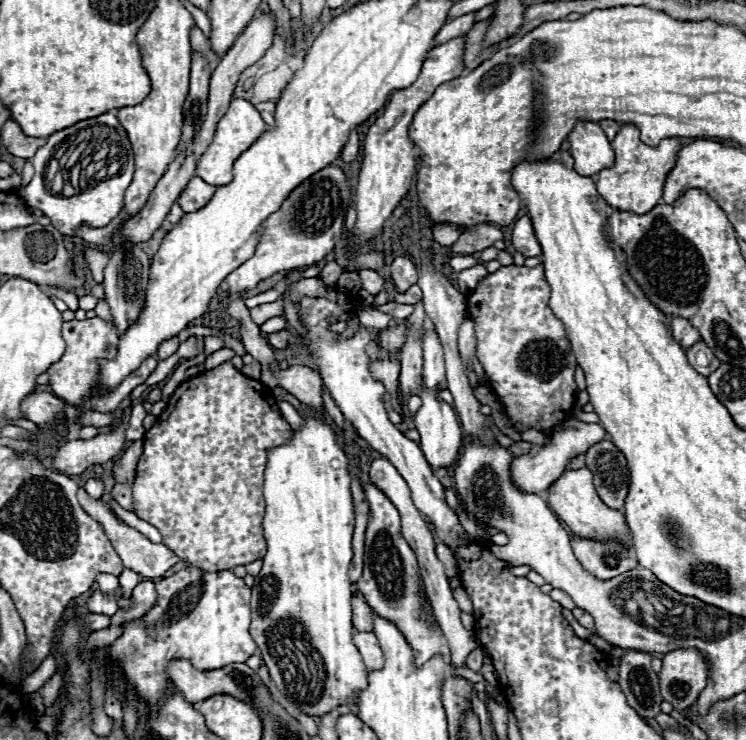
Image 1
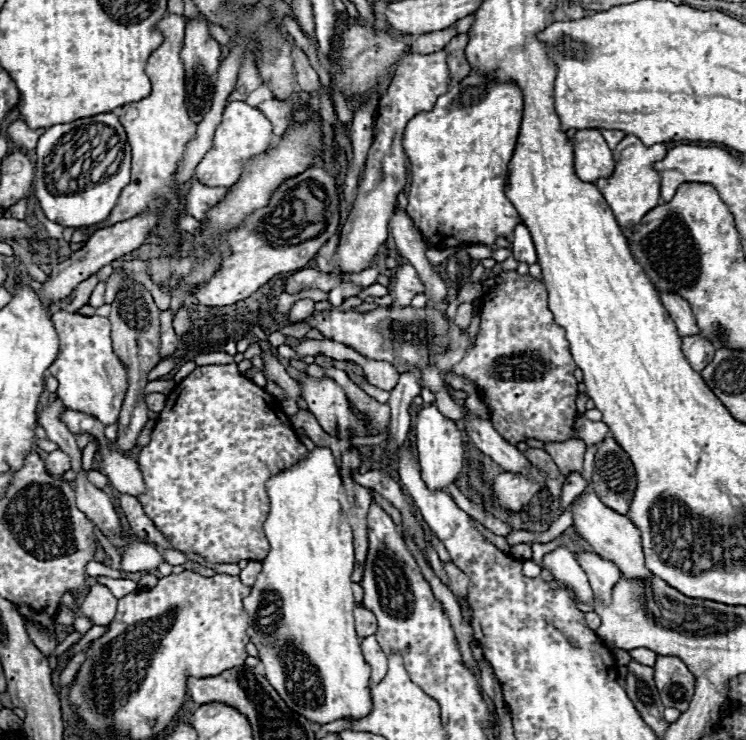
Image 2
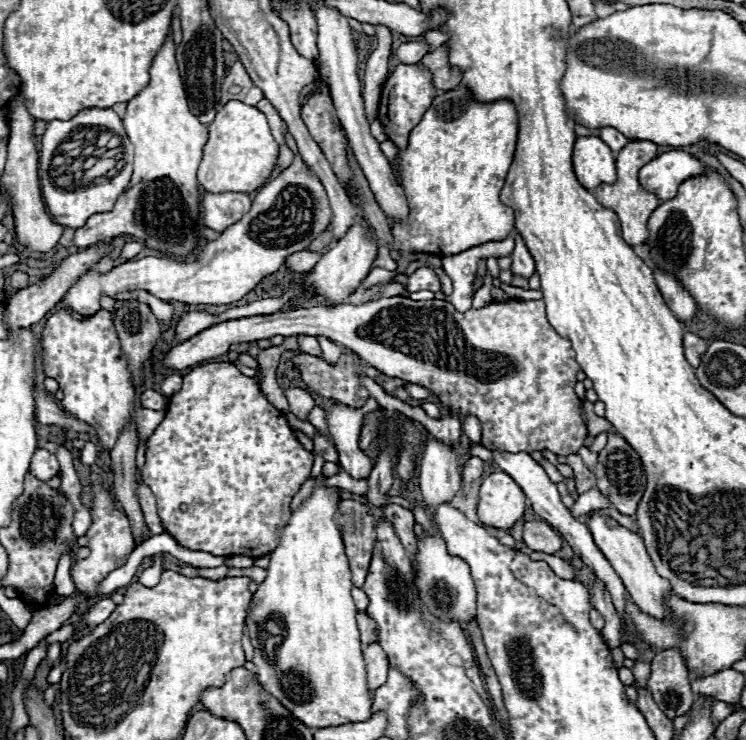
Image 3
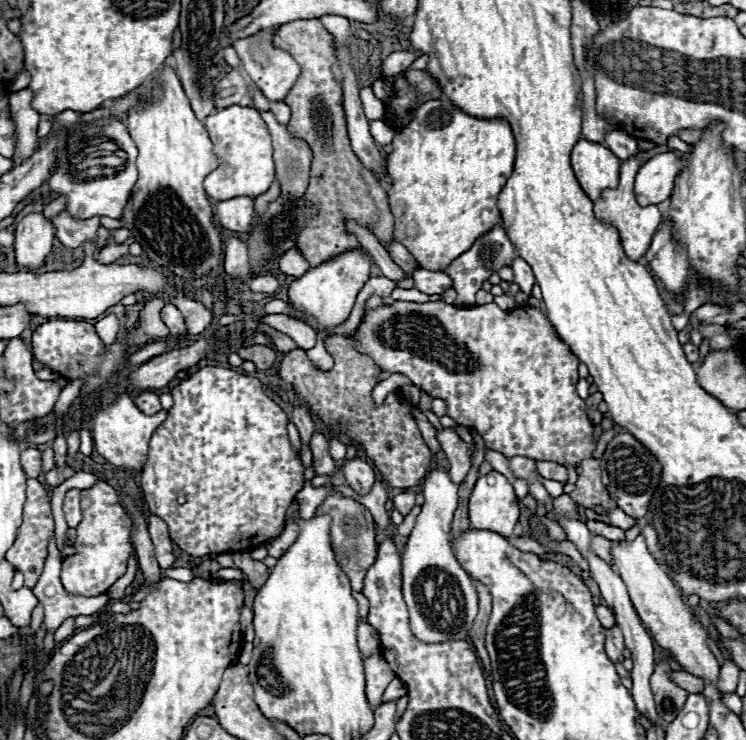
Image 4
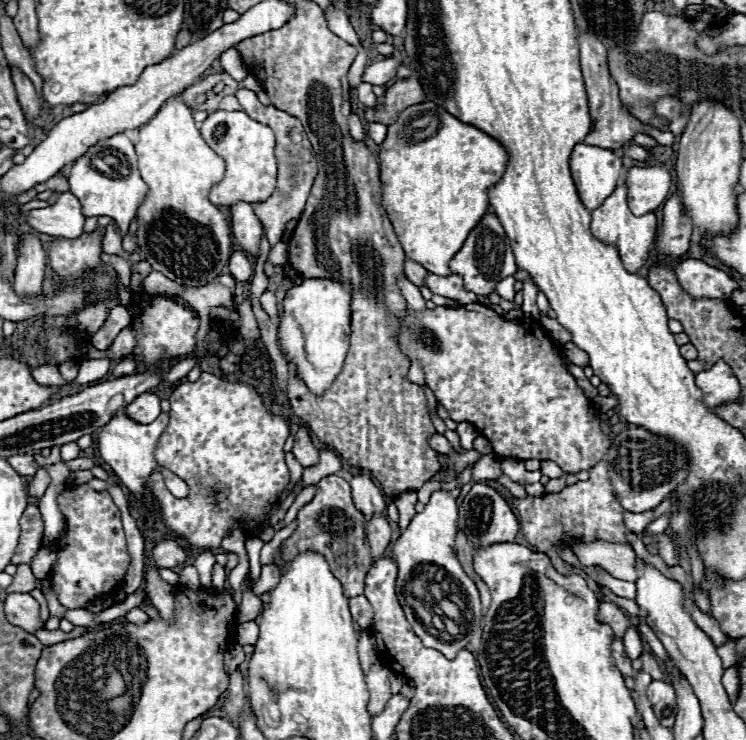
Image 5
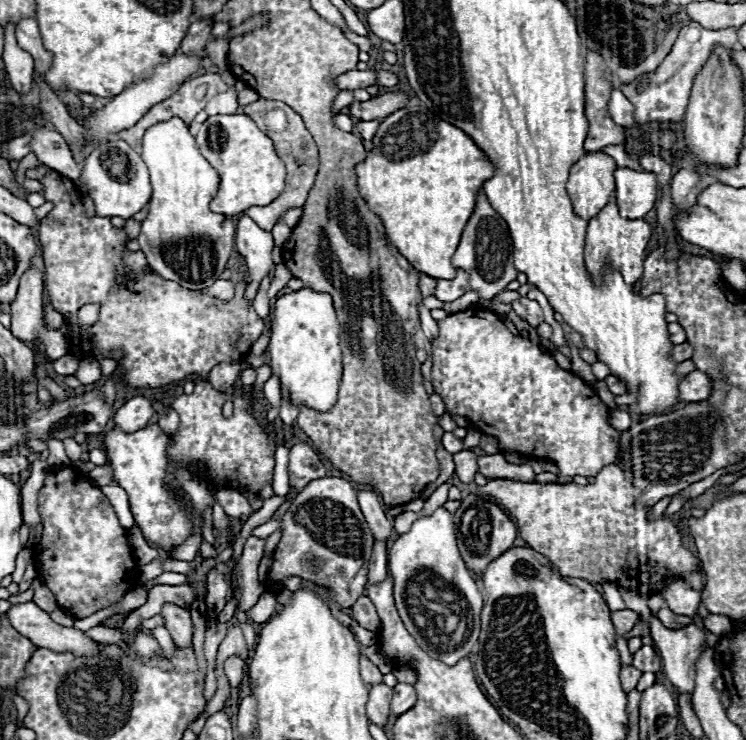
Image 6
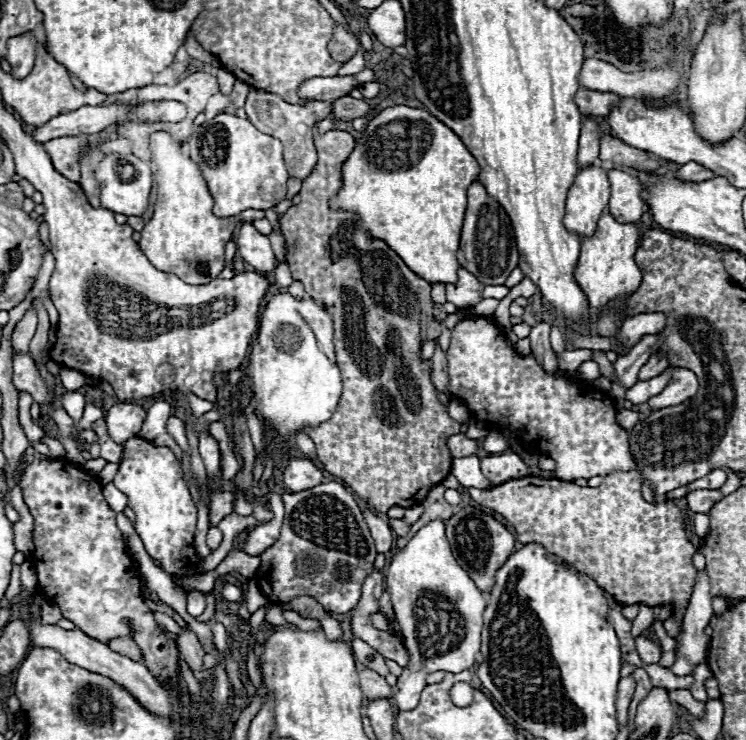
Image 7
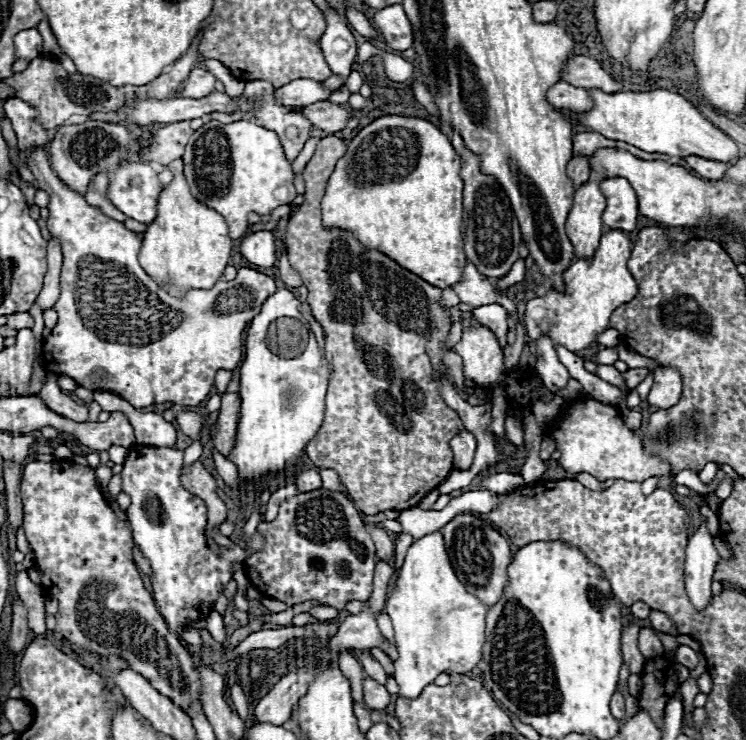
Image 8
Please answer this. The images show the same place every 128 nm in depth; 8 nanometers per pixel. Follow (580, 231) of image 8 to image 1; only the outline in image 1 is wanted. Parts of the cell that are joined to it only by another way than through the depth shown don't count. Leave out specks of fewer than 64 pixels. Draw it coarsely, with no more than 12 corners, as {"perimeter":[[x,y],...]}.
{"perimeter":[[578,120],[568,134],[574,170],[598,174],[614,150],[598,122]]}

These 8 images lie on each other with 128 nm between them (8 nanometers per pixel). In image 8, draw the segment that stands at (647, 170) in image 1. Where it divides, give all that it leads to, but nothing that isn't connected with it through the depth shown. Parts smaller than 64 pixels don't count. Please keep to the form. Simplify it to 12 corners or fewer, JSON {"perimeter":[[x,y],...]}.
{"perimeter":[[606,230],[564,272],[564,294],[526,304],[534,340],[588,348],[636,296],[630,238]]}

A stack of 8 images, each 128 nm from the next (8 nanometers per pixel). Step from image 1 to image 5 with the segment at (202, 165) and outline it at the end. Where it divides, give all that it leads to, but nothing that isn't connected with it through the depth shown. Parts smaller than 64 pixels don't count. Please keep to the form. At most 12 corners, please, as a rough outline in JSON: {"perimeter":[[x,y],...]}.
{"perimeter":[[212,112],[202,138],[226,162],[210,202],[264,202],[276,188],[274,132]]}

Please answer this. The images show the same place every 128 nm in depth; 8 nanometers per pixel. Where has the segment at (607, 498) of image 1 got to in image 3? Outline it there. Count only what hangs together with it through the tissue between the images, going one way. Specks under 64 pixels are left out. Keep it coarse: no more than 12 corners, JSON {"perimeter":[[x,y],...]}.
{"perimeter":[[618,434],[598,454],[596,486],[626,516],[644,494],[638,454]]}

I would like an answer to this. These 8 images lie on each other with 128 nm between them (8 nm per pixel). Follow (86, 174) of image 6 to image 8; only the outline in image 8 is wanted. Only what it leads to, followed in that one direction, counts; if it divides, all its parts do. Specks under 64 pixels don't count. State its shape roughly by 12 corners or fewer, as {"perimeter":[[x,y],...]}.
{"perimeter":[[150,164],[110,174],[108,200],[150,224],[162,186]]}

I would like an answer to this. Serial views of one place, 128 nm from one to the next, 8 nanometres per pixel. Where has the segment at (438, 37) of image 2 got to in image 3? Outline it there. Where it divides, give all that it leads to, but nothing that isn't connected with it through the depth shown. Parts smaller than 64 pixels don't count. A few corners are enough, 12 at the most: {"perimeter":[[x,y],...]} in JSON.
{"perimeter":[[426,40],[406,42],[396,50],[398,62],[416,64],[428,54]]}

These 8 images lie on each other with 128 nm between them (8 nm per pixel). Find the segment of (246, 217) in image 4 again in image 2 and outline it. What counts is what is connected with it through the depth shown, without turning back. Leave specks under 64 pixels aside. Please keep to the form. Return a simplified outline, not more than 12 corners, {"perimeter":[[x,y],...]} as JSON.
{"perimeter":[[194,180],[186,194],[186,214],[204,220],[226,188]]}

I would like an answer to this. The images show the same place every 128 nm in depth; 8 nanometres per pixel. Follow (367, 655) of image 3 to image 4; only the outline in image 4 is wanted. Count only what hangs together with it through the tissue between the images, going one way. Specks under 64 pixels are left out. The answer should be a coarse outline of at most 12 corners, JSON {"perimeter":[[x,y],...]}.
{"perimeter":[[382,654],[366,658],[366,696],[382,704],[388,682],[396,674]]}

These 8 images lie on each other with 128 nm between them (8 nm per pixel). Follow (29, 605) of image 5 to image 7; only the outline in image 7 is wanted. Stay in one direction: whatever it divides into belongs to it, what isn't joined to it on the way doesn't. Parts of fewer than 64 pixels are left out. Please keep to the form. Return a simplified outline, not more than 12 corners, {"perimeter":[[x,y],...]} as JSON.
{"perimeter":[[26,620],[32,646],[124,686],[152,714],[180,718],[178,700],[144,664],[82,630]]}

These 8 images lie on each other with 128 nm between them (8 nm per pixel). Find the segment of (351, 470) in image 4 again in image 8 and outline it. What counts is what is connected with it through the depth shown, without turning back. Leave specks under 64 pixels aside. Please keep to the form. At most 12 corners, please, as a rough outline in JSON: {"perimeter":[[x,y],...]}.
{"perimeter":[[376,524],[370,536],[376,544],[376,556],[392,562],[394,542],[388,532]]}

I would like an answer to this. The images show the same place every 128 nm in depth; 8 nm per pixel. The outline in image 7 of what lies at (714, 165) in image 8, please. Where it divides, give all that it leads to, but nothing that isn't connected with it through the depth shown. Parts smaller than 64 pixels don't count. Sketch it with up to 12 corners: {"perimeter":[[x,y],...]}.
{"perimeter":[[696,162],[674,172],[676,180],[700,184],[716,176]]}

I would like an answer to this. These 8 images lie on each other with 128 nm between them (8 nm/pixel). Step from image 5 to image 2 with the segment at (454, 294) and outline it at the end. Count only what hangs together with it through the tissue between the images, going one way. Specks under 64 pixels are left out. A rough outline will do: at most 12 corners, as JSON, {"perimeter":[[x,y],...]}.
{"perimeter":[[410,264],[396,266],[392,306],[410,306],[424,292]]}

